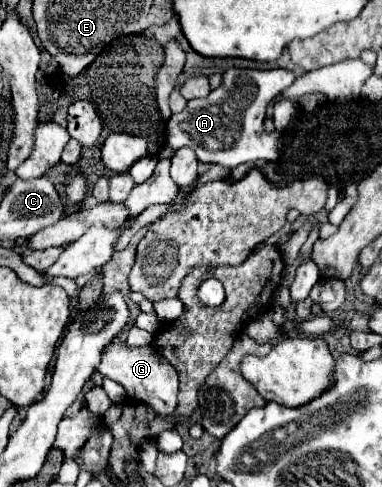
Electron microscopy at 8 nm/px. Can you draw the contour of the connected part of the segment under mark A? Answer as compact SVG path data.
M227 69L219 89L211 91L205 99L189 101L183 113L171 115L167 123L169 147L191 147L199 161L217 163L229 169L257 159L277 159L281 135L265 133L263 119L273 97L287 89L293 81L295 75L289 69Z

